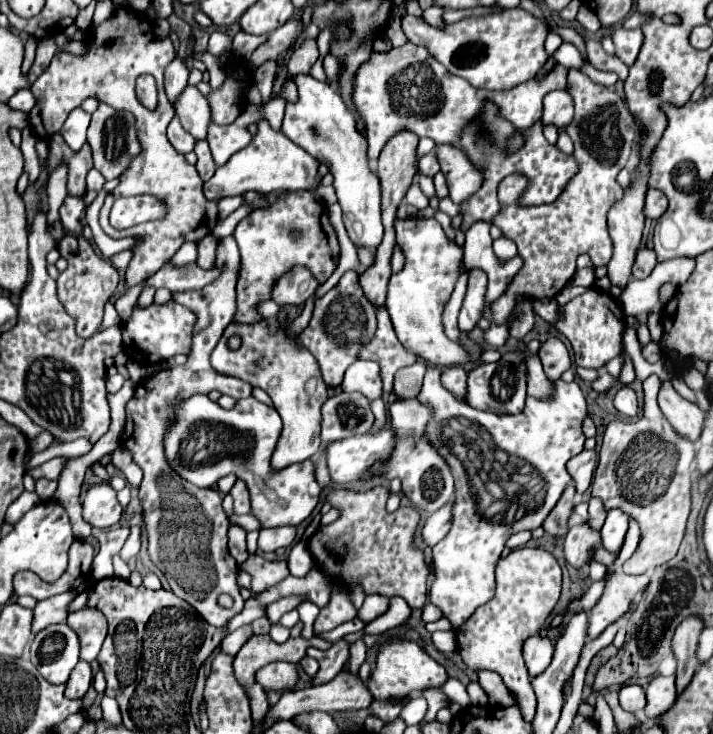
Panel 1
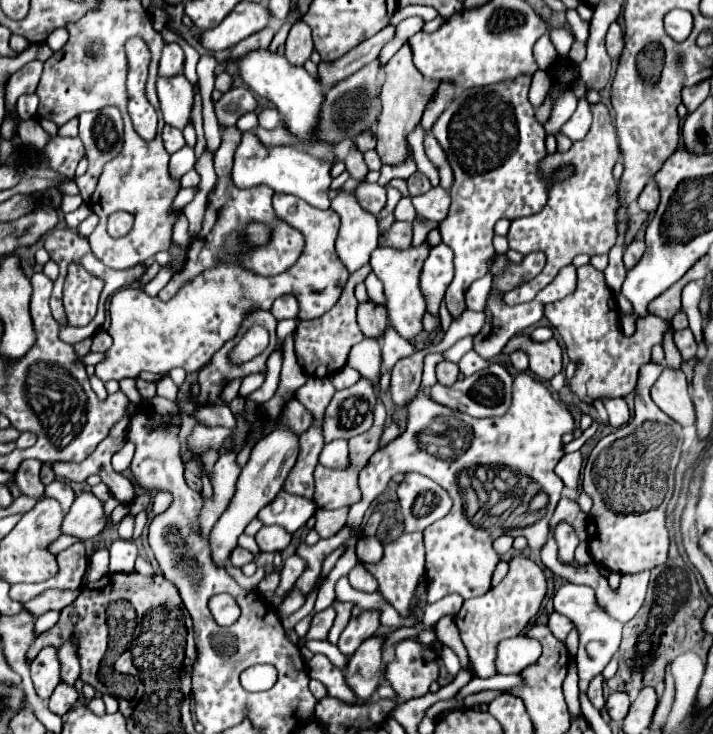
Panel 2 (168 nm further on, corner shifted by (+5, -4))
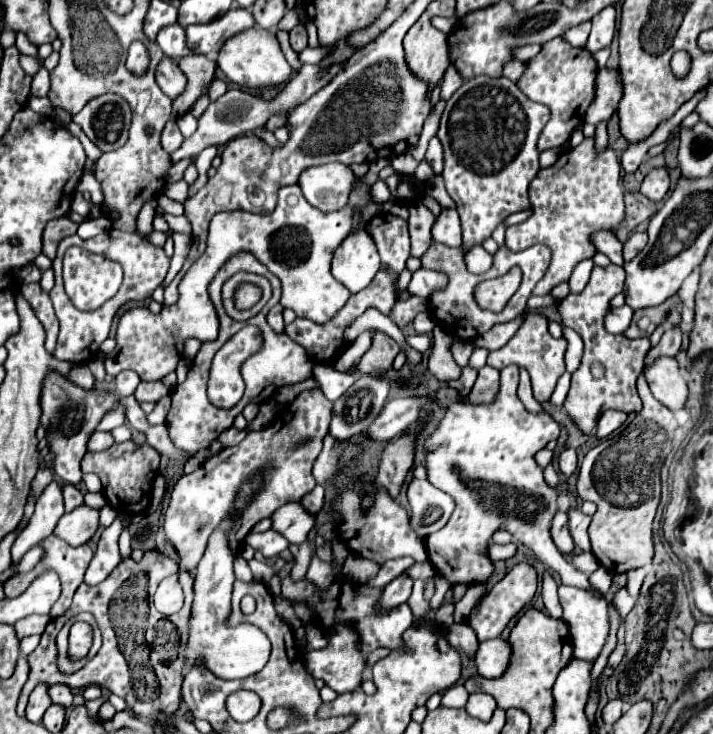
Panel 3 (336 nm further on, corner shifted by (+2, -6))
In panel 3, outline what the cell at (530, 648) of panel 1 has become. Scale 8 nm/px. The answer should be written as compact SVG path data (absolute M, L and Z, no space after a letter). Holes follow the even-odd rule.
M493 638L493 640L479 644L475 652L475 664L477 664L479 674L483 678L501 676L509 664L509 656L511 656L511 648L501 638Z

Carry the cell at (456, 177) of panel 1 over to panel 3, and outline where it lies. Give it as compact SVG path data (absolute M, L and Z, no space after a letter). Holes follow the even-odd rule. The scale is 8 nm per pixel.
M437 136L431 138L427 154L425 154L425 160L429 162L436 175L440 175L443 172L443 148L441 148L441 142L439 142Z

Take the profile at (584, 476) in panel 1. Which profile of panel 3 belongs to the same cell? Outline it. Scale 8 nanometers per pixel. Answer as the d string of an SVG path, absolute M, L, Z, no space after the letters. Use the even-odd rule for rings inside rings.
M567 448L559 454L559 470L565 474L565 476L571 476L577 468L577 452L573 448Z

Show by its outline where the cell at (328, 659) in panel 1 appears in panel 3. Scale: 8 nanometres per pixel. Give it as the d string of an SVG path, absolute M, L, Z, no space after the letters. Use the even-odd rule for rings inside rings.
M407 574L397 576L391 584L385 586L381 596L381 606L387 610L387 608L399 606L401 602L407 602L407 598L411 596L411 586L413 586L413 580Z

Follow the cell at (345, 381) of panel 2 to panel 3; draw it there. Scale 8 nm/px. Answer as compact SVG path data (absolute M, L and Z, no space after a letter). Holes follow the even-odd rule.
M315 364L313 366L313 374L315 374L323 394L331 402L335 402L341 394L345 394L355 382L353 376L347 376L345 372L337 372L331 364L329 366L327 364Z

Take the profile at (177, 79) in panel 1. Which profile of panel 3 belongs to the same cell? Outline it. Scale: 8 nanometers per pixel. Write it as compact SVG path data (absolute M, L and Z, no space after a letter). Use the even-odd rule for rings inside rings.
M171 24L171 26L161 28L161 32L157 34L157 44L169 58L179 60L181 56L187 54L185 28L181 28L179 24Z

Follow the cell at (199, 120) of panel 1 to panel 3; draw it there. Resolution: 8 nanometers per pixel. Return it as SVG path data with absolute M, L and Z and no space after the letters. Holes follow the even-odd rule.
M163 56L163 60L159 62L157 70L155 70L155 78L159 88L169 96L169 98L177 98L187 84L187 78L183 76L183 72L179 70L177 62L169 56Z

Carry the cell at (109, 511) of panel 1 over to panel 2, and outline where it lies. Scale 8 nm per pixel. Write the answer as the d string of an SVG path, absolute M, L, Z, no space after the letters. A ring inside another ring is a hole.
M82 492L74 500L70 512L64 516L62 532L88 540L98 536L106 524L108 518L104 514L104 504L92 492Z

